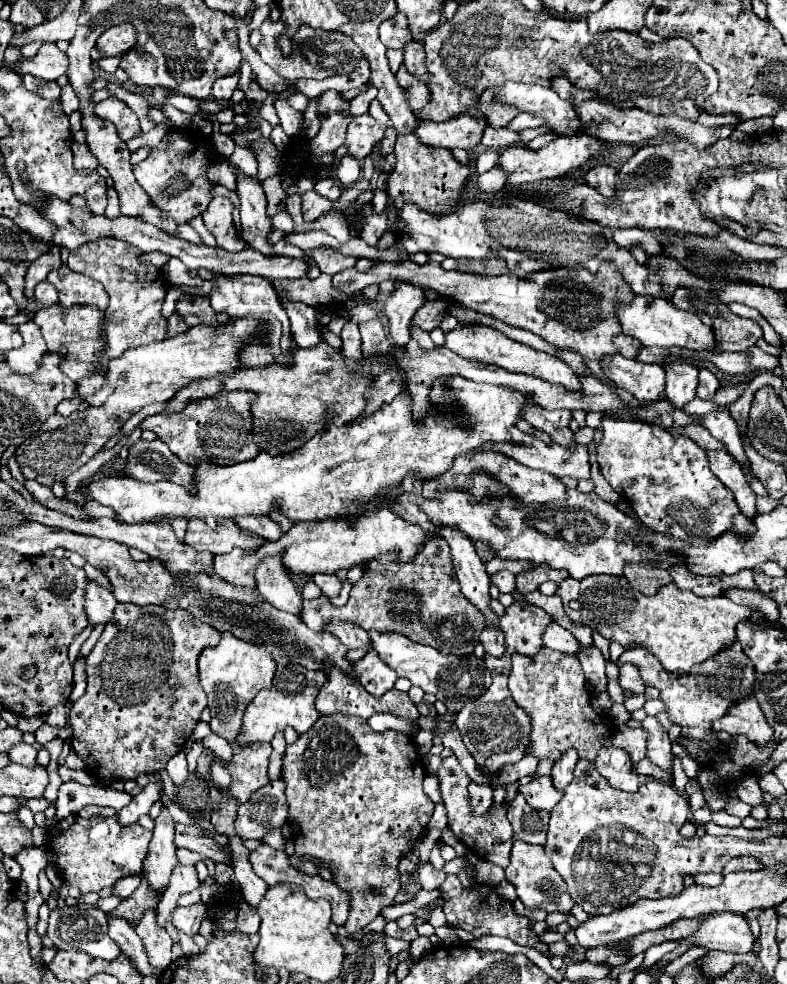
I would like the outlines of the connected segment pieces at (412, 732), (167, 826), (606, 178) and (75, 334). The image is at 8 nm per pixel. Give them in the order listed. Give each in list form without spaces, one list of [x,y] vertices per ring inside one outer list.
[[[376,713],[367,720],[369,726],[376,732],[383,732],[385,730],[397,730],[402,734],[407,734],[414,738],[418,732],[419,727],[413,726],[409,720],[399,718],[389,713]]]
[[[163,808],[155,818],[155,830],[149,844],[149,854],[143,864],[143,876],[149,882],[149,888],[161,894],[171,878],[171,872],[177,866],[177,846],[175,846],[175,828],[173,818]]]
[[[597,164],[593,166],[587,174],[585,174],[585,180],[599,186],[599,192],[603,194],[613,194],[613,180],[617,178],[617,170],[609,164]]]
[[[55,302],[55,306],[43,306],[41,310],[37,310],[31,320],[41,328],[49,354],[61,354],[61,350],[65,350],[65,354],[61,356],[63,358],[61,370],[73,382],[77,382],[79,378],[99,370],[97,354],[105,346],[105,340],[101,336],[101,328],[99,328],[101,318],[103,318],[103,314],[95,306],[73,306],[73,308],[63,310],[63,306],[59,306],[59,302]]]

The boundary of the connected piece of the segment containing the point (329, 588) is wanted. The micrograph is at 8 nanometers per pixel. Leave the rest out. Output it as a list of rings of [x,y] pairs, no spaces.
[[[315,574],[313,576],[315,584],[321,588],[321,592],[327,596],[327,598],[335,598],[339,596],[339,590],[341,590],[341,582],[335,574]]]

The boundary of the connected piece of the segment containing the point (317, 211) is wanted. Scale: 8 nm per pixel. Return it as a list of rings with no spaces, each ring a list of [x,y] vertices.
[[[315,190],[305,192],[305,194],[303,194],[303,220],[305,220],[307,224],[315,222],[319,216],[325,216],[325,214],[333,208],[333,204],[335,204],[335,202],[327,200],[325,196],[317,194]]]

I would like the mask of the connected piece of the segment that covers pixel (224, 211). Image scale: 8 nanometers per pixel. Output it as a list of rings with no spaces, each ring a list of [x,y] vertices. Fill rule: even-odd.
[[[213,198],[211,206],[203,212],[203,222],[207,230],[215,236],[217,246],[229,252],[239,252],[245,244],[235,236],[235,224],[231,218],[233,204],[229,198]]]

